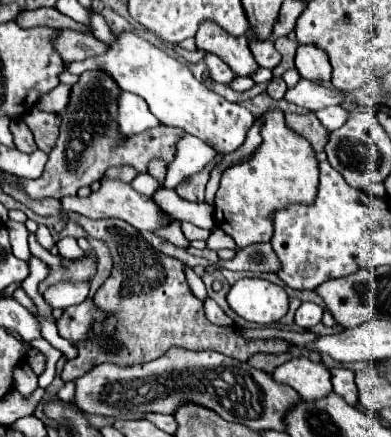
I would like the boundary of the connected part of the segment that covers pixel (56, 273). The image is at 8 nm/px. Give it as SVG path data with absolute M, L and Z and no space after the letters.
M30 233L30 239L28 239L29 249L32 255L40 257L44 263L50 265L50 277L46 277L38 285L38 291L44 293L48 287L60 283L60 281L74 281L74 283L80 283L80 281L90 281L94 275L96 275L96 257L94 255L84 255L80 257L78 261L70 261L70 259L62 259L60 255L52 255L48 249L44 249L38 241L36 241L36 235Z

